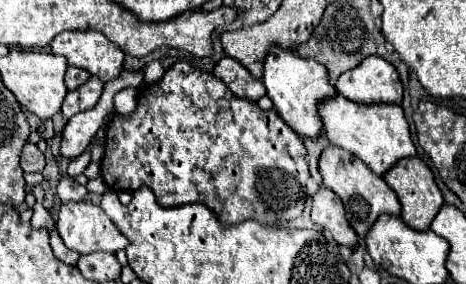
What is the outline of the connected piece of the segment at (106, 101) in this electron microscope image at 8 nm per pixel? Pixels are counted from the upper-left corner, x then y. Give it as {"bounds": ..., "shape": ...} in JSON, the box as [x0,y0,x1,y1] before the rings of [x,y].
{"bounds":[61,70,144,158],"shape":[[[123,70],[120,76],[104,84],[99,104],[87,112],[75,114],[63,128],[63,140],[61,140],[61,156],[63,158],[77,158],[83,154],[91,142],[91,138],[97,134],[97,130],[103,126],[105,116],[114,110],[113,99],[119,90],[126,87],[138,88],[144,77],[140,71]]]}

